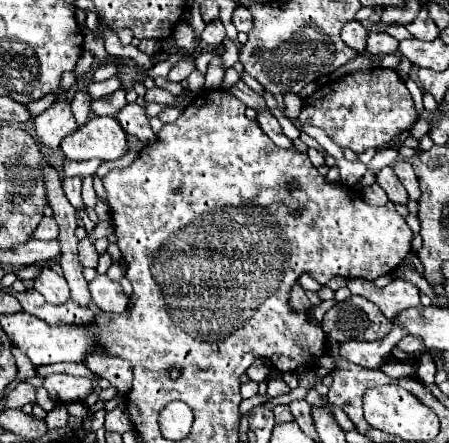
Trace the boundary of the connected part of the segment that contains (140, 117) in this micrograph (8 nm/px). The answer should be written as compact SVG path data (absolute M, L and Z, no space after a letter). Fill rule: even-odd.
M129 103L125 109L121 109L121 113L117 115L117 121L125 129L125 133L135 135L143 145L153 145L159 141L157 133L149 125L145 107L141 107L137 103Z

